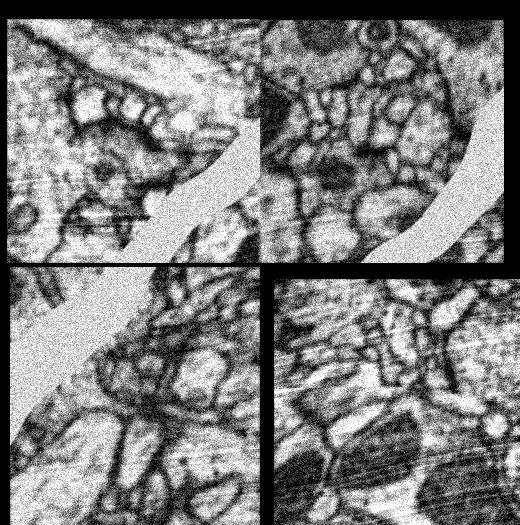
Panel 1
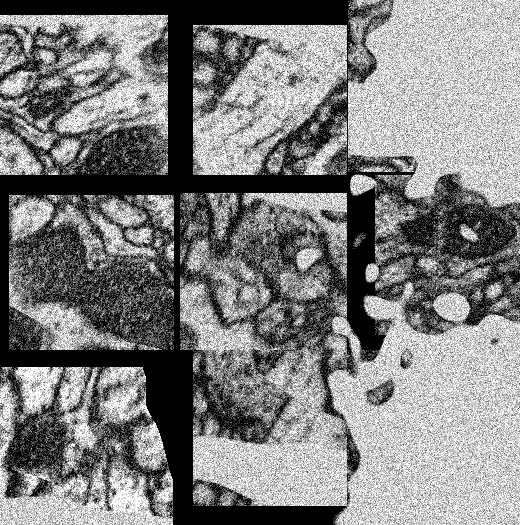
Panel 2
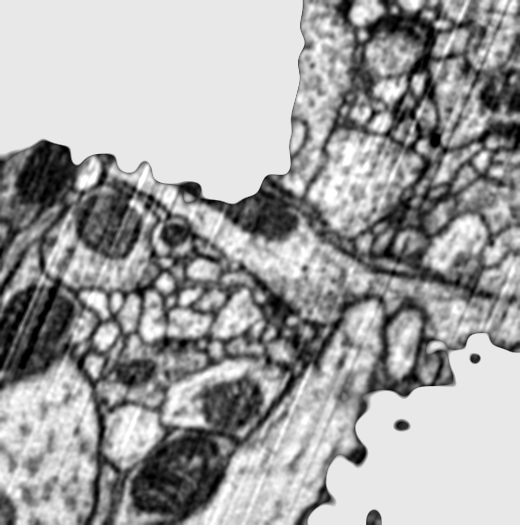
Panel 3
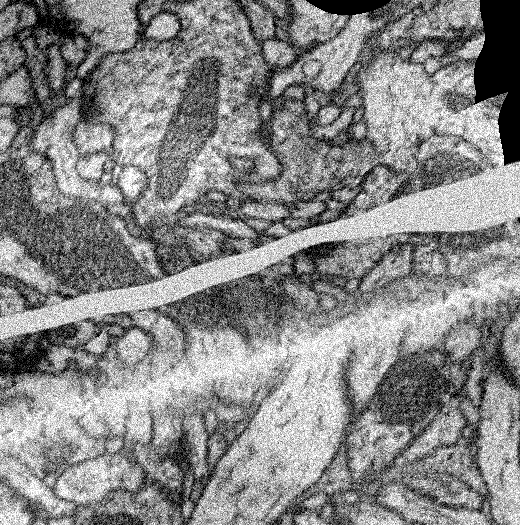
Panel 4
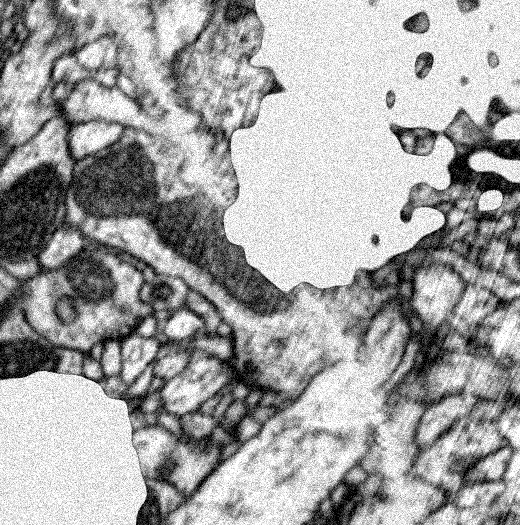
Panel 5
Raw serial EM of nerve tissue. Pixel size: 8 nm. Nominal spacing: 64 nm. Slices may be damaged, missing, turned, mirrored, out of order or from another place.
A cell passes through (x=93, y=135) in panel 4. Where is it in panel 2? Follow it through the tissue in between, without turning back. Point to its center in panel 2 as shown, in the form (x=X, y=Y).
(x=127, y=216)

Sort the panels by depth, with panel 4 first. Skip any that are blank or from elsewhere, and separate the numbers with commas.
4, 2, 5, 1, 3

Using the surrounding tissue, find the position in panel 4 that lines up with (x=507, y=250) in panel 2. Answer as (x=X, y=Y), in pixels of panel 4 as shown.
(x=496, y=242)

